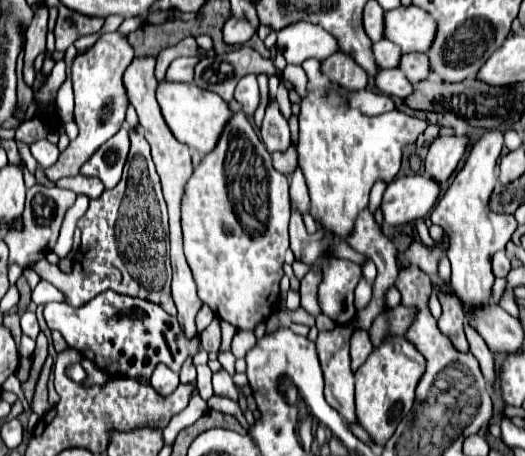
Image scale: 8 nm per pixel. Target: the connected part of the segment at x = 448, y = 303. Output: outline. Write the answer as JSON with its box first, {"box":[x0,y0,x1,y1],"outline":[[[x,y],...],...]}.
{"box":[436,291,468,351],"outline":[[[436,291],[436,295],[442,303],[442,317],[438,319],[438,327],[444,335],[450,337],[452,345],[458,351],[468,351],[468,341],[464,335],[464,325],[468,323],[468,319],[462,311],[460,299],[454,297],[454,293],[450,291]]]}

